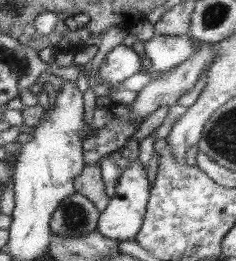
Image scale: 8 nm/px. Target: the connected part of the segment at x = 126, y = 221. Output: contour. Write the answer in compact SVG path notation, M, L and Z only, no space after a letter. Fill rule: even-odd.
M138 158L129 162L129 166L123 169L116 185L113 196L105 209L100 212L99 230L103 236L113 238L117 243L123 240L134 240L139 235L143 218L145 218L146 205L150 197L151 183L145 167Z

